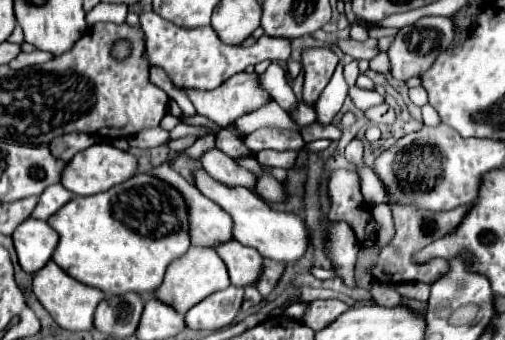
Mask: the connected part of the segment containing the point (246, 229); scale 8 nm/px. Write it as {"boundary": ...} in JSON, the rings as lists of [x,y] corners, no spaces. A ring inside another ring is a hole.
{"boundary":[[[194,168],[192,178],[196,182],[196,188],[216,202],[224,212],[230,214],[232,218],[232,236],[244,246],[256,248],[262,256],[274,258],[280,262],[294,262],[302,258],[308,246],[308,230],[304,226],[304,220],[298,218],[296,214],[288,212],[278,212],[270,208],[264,200],[260,200],[252,190],[246,190],[242,186],[226,186],[222,182],[216,182],[204,168]]]}

